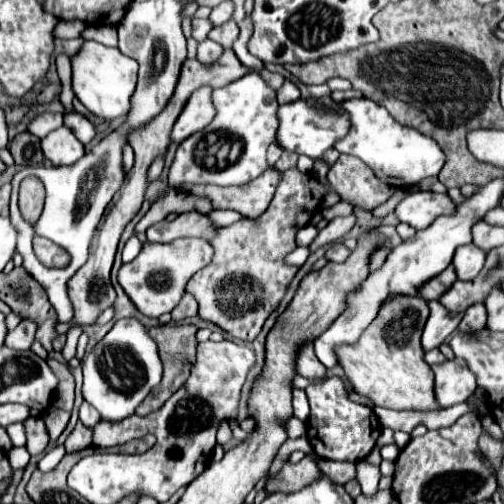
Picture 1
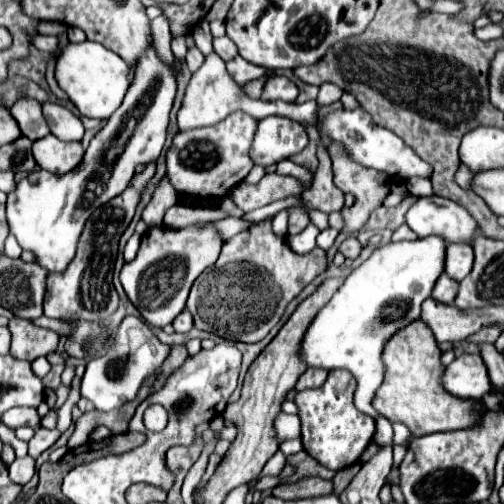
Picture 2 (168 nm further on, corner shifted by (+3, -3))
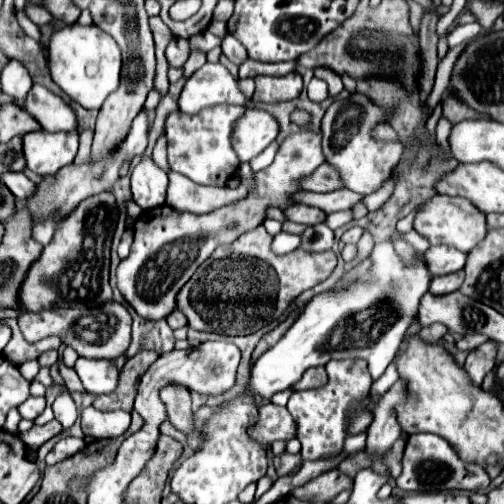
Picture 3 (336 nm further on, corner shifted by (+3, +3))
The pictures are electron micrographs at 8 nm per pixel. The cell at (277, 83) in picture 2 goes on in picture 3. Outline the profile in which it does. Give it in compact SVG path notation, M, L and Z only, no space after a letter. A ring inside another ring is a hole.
M290 72L286 76L256 76L256 92L252 102L286 102L294 100L302 92L302 76L298 72Z

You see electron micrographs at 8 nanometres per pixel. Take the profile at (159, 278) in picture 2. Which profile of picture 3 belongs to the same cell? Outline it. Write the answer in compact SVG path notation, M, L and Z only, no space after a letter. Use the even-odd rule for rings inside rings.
M312 128L290 134L280 144L272 166L254 174L256 186L248 192L246 198L226 204L208 214L184 212L166 204L144 210L134 222L134 242L130 256L122 260L116 270L118 290L122 292L124 300L146 320L166 318L176 308L178 290L218 248L218 244L230 244L240 234L258 228L266 220L268 208L284 210L288 204L294 204L292 196L302 190L300 180L304 176L310 176L324 162L320 140L320 130Z

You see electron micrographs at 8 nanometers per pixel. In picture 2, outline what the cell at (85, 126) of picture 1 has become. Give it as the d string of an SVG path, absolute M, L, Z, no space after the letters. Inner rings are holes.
M46 102L46 104L42 104L42 110L48 120L50 132L54 136L58 136L60 140L82 140L84 126L82 126L80 118L74 116L68 108Z

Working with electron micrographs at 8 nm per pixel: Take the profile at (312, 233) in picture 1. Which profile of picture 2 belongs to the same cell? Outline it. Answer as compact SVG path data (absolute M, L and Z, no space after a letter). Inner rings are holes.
M326 228L326 230L322 230L320 234L318 234L318 238L316 238L316 242L318 242L318 248L322 248L322 250L328 250L332 244L334 244L334 238L336 238L336 230L334 228Z

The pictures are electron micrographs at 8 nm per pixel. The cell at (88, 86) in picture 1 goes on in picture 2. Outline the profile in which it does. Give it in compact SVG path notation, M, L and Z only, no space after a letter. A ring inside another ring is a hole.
M84 40L80 44L68 44L56 60L56 80L60 88L68 94L82 116L108 120L120 106L128 86L130 86L130 66L112 50L98 42Z

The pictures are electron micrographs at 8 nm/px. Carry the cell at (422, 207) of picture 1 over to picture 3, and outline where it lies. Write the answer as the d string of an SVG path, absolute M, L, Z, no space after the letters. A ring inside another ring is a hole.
M434 196L430 198L422 210L416 216L414 228L430 240L430 244L444 244L452 246L460 252L470 252L480 240L484 240L488 228L486 228L486 216L470 204L466 198L450 198L450 196Z

